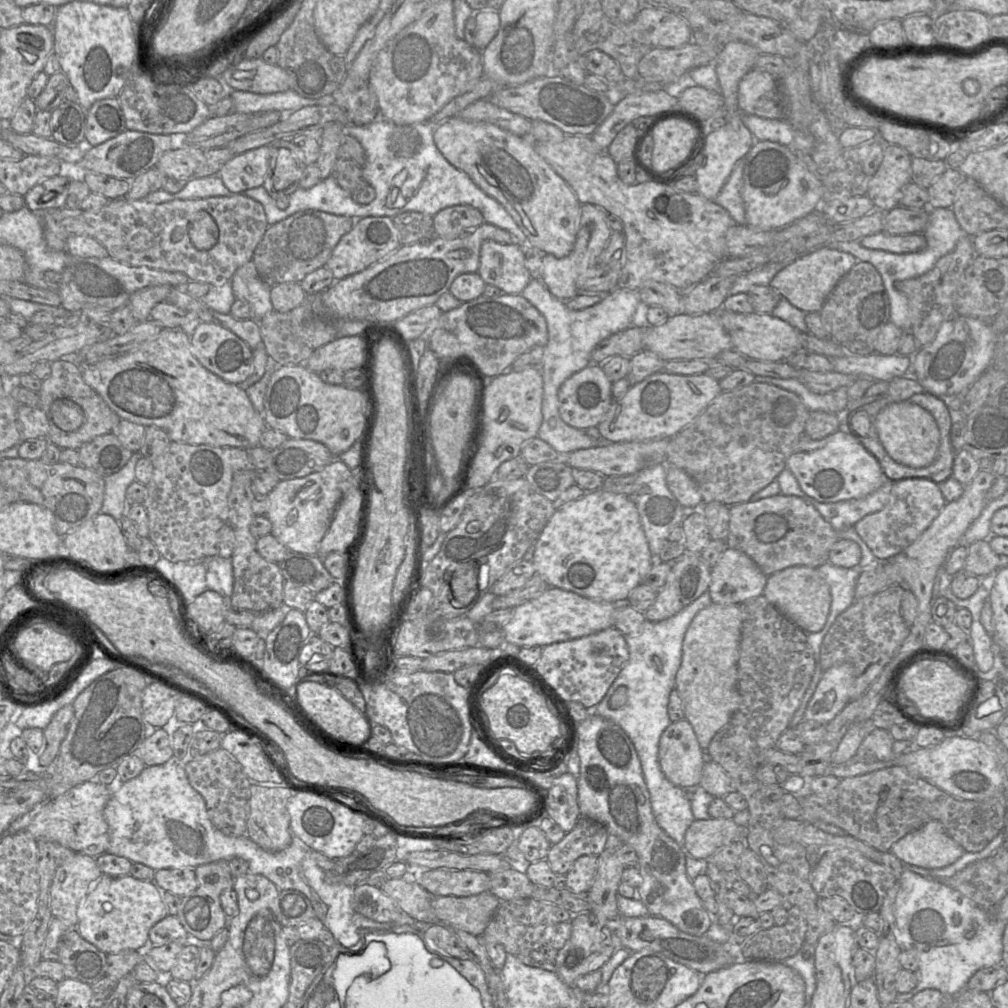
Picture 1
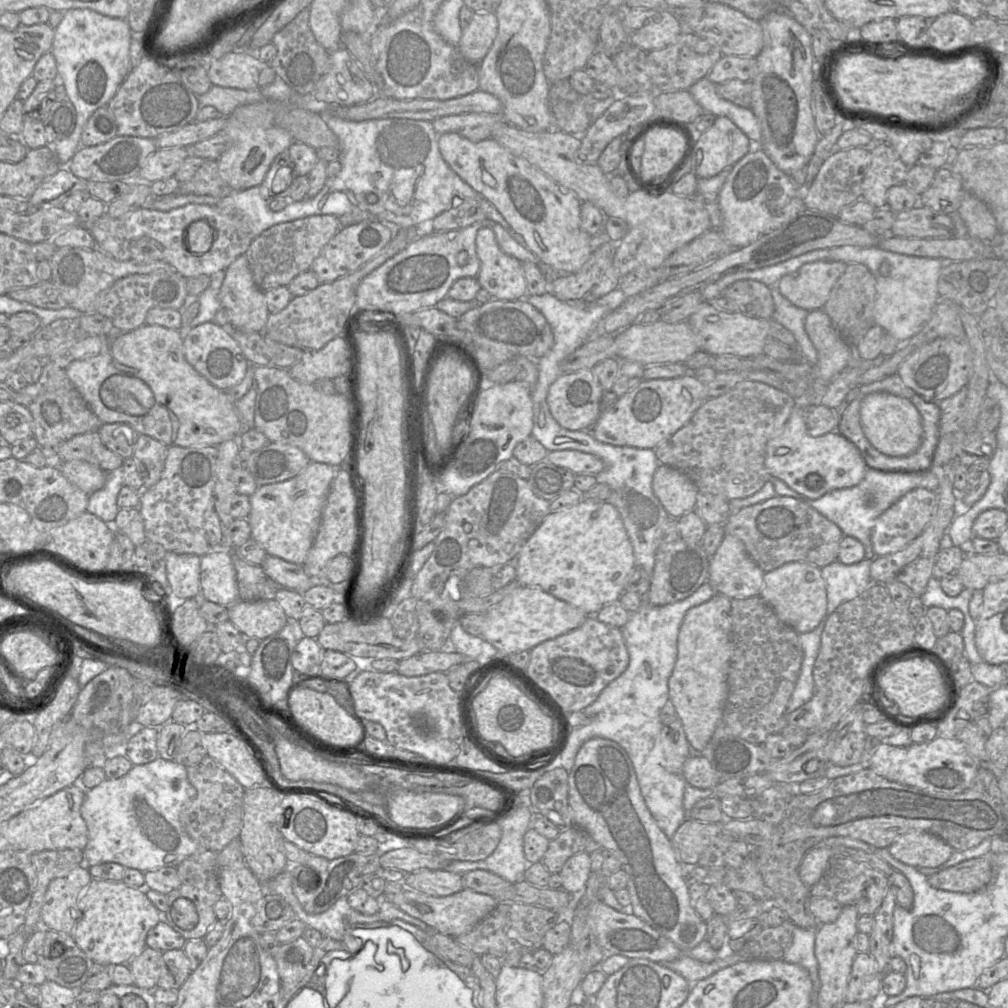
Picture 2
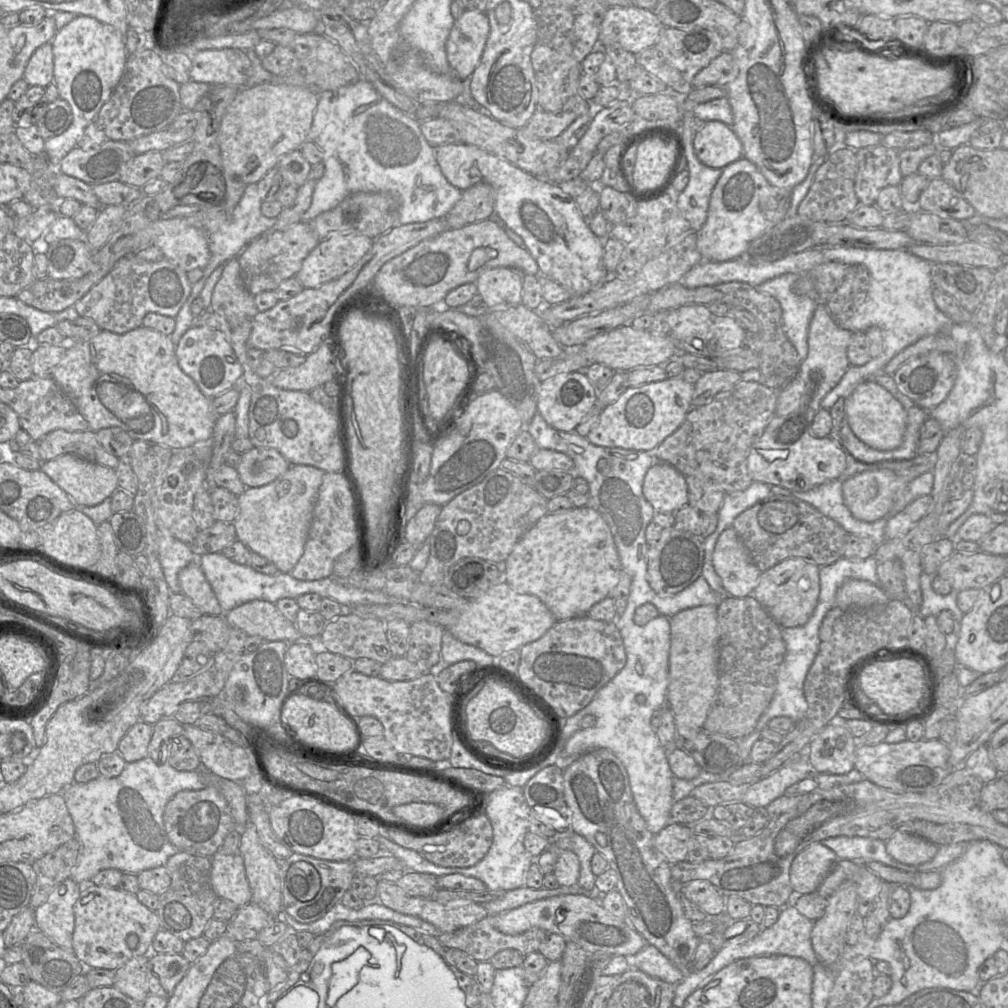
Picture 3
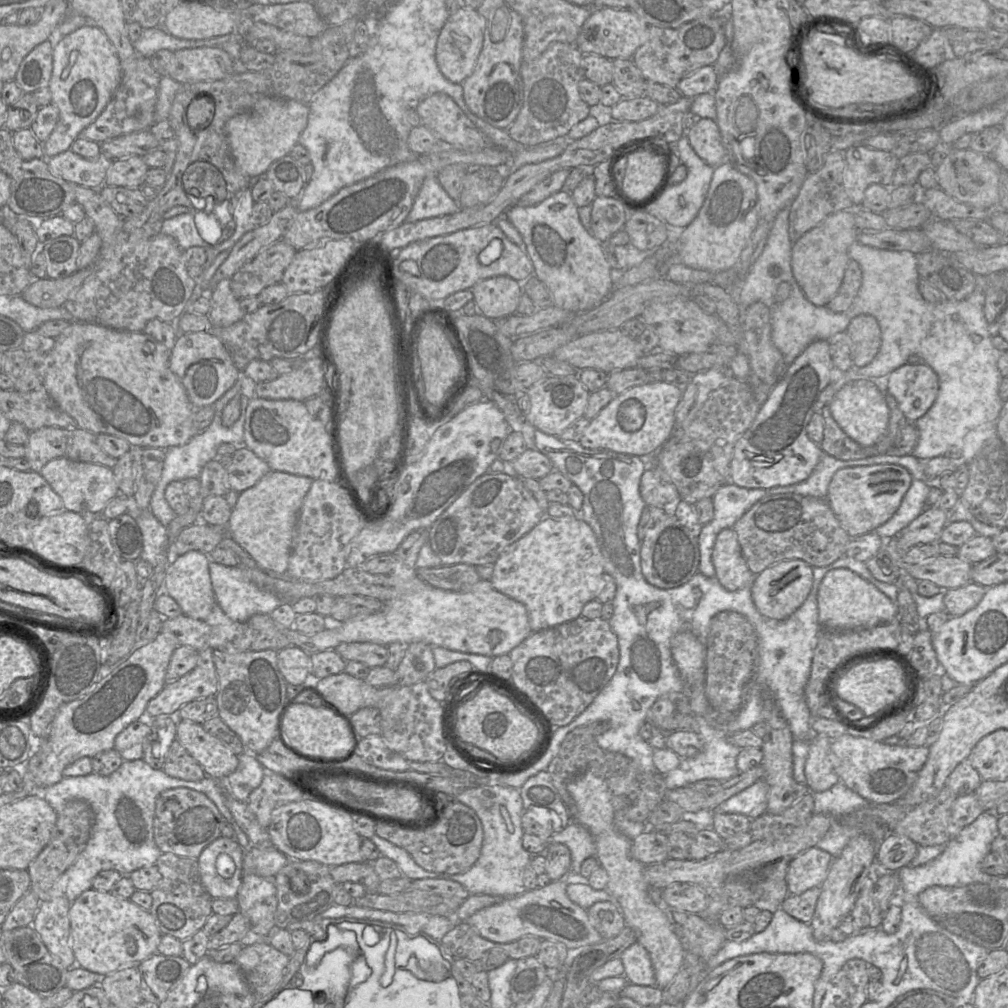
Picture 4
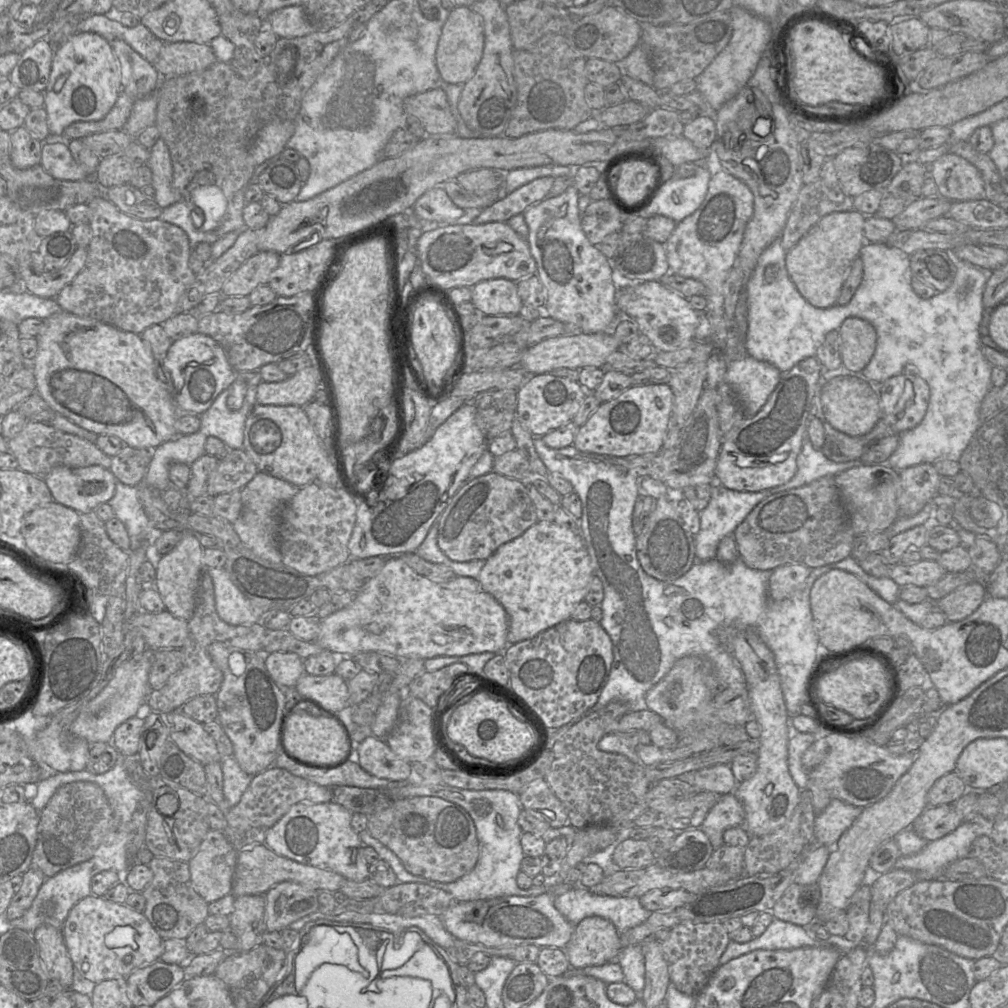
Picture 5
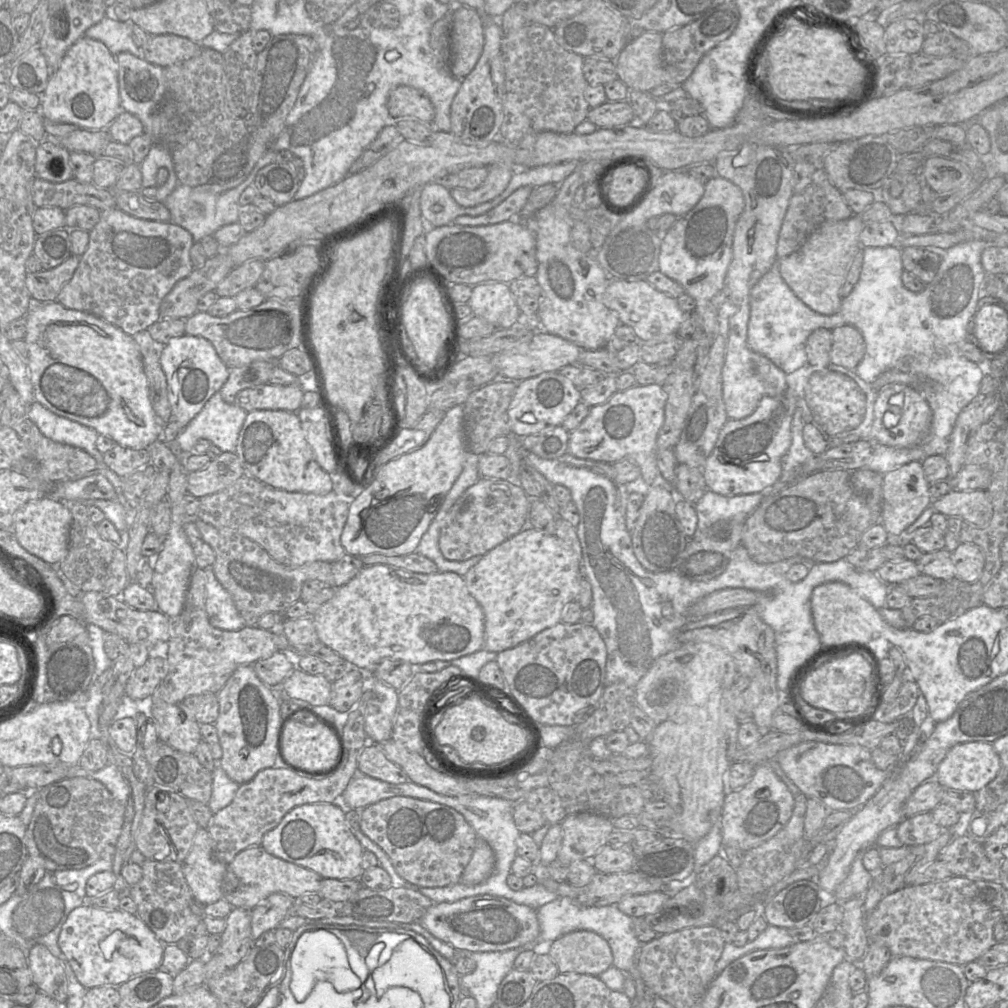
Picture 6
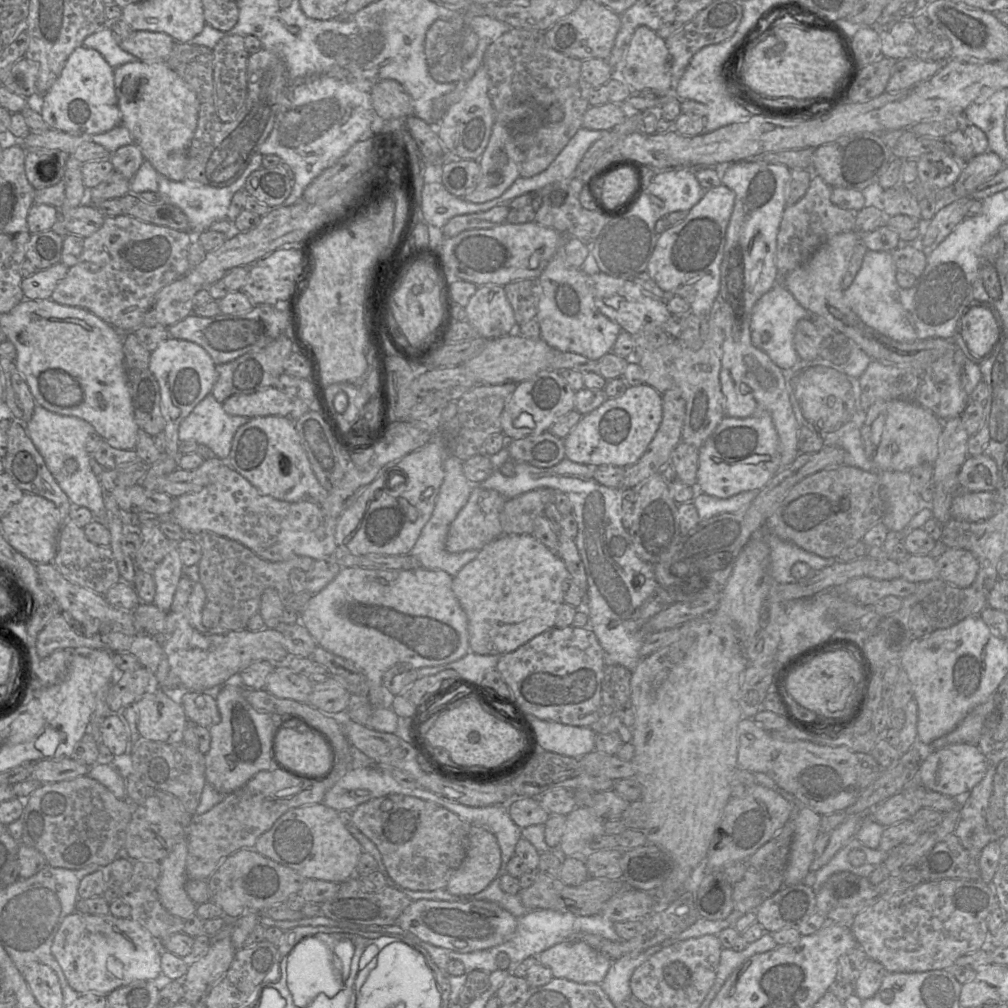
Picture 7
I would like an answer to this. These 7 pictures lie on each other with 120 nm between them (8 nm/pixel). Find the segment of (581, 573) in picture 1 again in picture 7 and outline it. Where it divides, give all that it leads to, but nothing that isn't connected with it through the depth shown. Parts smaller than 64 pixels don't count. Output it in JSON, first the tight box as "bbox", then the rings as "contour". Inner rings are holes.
{"bbox":[452,534,570,655],"contour":[[[532,534],[502,535],[479,550],[478,556],[453,577],[452,589],[468,620],[470,651],[503,655],[554,628],[559,606],[564,603],[563,583],[570,577],[562,559]]]}

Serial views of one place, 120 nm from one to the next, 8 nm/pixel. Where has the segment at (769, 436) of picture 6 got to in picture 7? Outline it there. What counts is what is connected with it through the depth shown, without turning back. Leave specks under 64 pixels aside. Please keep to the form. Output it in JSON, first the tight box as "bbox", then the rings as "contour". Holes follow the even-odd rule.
{"bbox":[698,411,780,498],"contour":[[[757,411],[745,418],[724,416],[712,434],[698,448],[698,492],[729,498],[749,490],[760,490],[780,470],[779,441],[771,416]]]}

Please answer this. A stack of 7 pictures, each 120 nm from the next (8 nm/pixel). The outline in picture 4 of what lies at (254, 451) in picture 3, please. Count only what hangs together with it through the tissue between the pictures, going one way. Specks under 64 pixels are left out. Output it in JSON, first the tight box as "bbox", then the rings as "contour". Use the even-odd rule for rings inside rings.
{"bbox":[226,445,271,493],"contour":[[[241,445],[232,457],[231,464],[226,468],[228,488],[238,493],[254,486],[263,476],[271,471],[269,465],[245,445]]]}

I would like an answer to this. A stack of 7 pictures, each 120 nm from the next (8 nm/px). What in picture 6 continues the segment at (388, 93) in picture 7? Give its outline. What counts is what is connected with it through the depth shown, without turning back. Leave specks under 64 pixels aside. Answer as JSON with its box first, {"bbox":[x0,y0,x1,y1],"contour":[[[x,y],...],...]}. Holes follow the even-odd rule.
{"bbox":[387,85,435,123],"contour":[[[407,85],[397,86],[390,92],[387,108],[394,119],[416,117],[423,123],[432,123],[435,117],[435,109],[428,95]]]}

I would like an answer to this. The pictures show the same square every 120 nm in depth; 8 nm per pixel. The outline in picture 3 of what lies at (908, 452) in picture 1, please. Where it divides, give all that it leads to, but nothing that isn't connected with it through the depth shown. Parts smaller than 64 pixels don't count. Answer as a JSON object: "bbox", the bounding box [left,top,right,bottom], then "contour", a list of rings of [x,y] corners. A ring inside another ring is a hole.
{"bbox":[844,381,907,450],"contour":[[[872,381],[859,383],[844,401],[845,415],[853,433],[866,445],[876,450],[897,448],[904,436],[907,411],[890,392]]]}

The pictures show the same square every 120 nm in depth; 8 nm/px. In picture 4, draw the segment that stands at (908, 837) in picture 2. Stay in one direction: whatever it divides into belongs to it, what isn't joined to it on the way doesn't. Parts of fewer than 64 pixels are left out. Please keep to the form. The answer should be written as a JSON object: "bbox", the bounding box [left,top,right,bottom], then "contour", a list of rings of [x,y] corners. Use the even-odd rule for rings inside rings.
{"bbox":[876,833,918,872],"contour":[[[889,833],[878,842],[876,861],[888,871],[897,872],[900,868],[910,865],[918,851],[918,845],[910,838]]]}

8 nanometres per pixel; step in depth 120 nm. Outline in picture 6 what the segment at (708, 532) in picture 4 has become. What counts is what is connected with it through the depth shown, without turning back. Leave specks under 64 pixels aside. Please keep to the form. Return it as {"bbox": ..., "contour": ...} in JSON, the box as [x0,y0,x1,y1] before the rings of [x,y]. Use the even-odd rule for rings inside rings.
{"bbox":[694,489,766,531],"contour":[[[707,489],[694,505],[698,515],[698,531],[706,529],[718,520],[745,520],[766,495],[765,492],[724,496]]]}

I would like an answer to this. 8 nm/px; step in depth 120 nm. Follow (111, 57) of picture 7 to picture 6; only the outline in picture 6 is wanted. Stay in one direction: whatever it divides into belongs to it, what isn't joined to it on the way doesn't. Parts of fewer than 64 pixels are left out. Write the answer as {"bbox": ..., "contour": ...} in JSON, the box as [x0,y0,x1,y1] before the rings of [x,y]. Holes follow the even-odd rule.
{"bbox":[84,17,144,60],"contour":[[[104,17],[88,28],[84,36],[101,41],[113,55],[129,52],[144,60],[143,49],[137,47],[132,39],[133,22],[120,22]]]}

